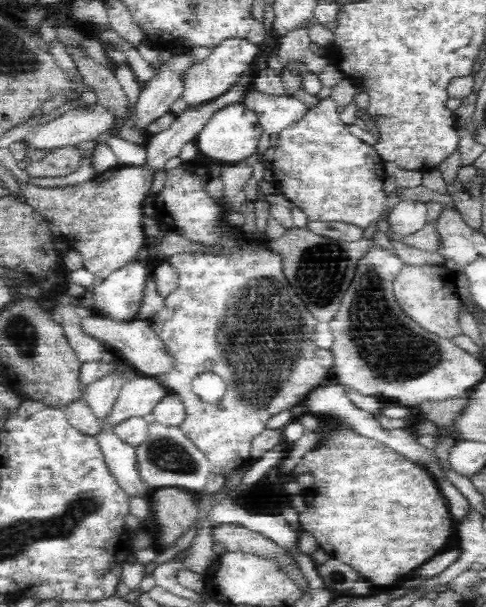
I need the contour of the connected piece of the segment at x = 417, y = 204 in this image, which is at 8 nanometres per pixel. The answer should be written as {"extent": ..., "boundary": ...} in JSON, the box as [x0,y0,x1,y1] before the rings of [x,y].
{"extent":[389,200,427,236],"boundary":[[[403,200],[393,206],[389,214],[392,230],[399,236],[411,236],[419,232],[427,223],[426,203],[420,201]]]}

